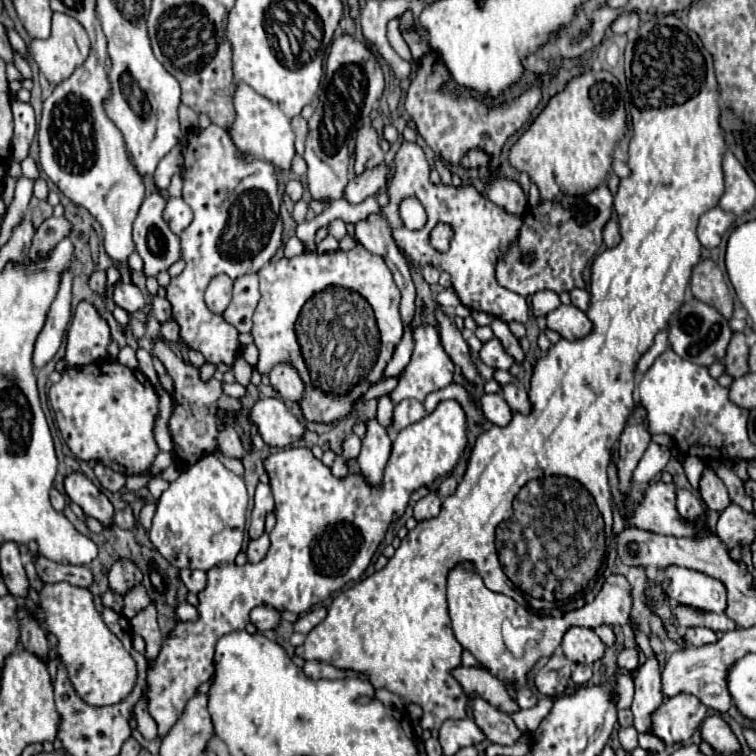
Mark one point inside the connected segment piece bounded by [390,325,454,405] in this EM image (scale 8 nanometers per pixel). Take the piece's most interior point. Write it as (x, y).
(430, 368)

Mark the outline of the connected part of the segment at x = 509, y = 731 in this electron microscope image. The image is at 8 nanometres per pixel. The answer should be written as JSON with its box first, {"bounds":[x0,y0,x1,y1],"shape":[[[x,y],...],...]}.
{"bounds":[470,697,522,745],"shape":[[[480,697],[472,699],[470,707],[472,707],[474,723],[480,727],[480,731],[484,733],[484,737],[488,741],[500,743],[500,745],[512,745],[522,735],[516,729],[510,715],[500,711],[498,707],[490,705],[486,699],[480,699]]]}

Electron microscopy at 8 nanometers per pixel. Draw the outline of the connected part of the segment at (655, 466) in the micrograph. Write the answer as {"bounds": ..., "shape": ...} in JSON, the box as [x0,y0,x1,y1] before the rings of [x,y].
{"bounds":[634,441,670,485],"shape":[[[652,441],[648,445],[646,453],[642,455],[642,459],[638,461],[638,467],[634,471],[634,481],[640,485],[648,485],[652,481],[652,477],[656,477],[658,473],[664,471],[668,459],[670,459],[670,449]]]}

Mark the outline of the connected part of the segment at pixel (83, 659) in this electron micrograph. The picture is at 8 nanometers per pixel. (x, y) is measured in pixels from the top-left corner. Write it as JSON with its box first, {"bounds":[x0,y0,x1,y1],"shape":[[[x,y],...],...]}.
{"bounds":[32,583,136,707],"shape":[[[44,583],[38,593],[40,603],[32,617],[58,639],[58,657],[68,671],[68,679],[82,701],[94,707],[116,705],[130,695],[136,685],[136,663],[122,647],[120,639],[106,627],[100,611],[94,605],[94,595],[88,589],[62,583]]]}

